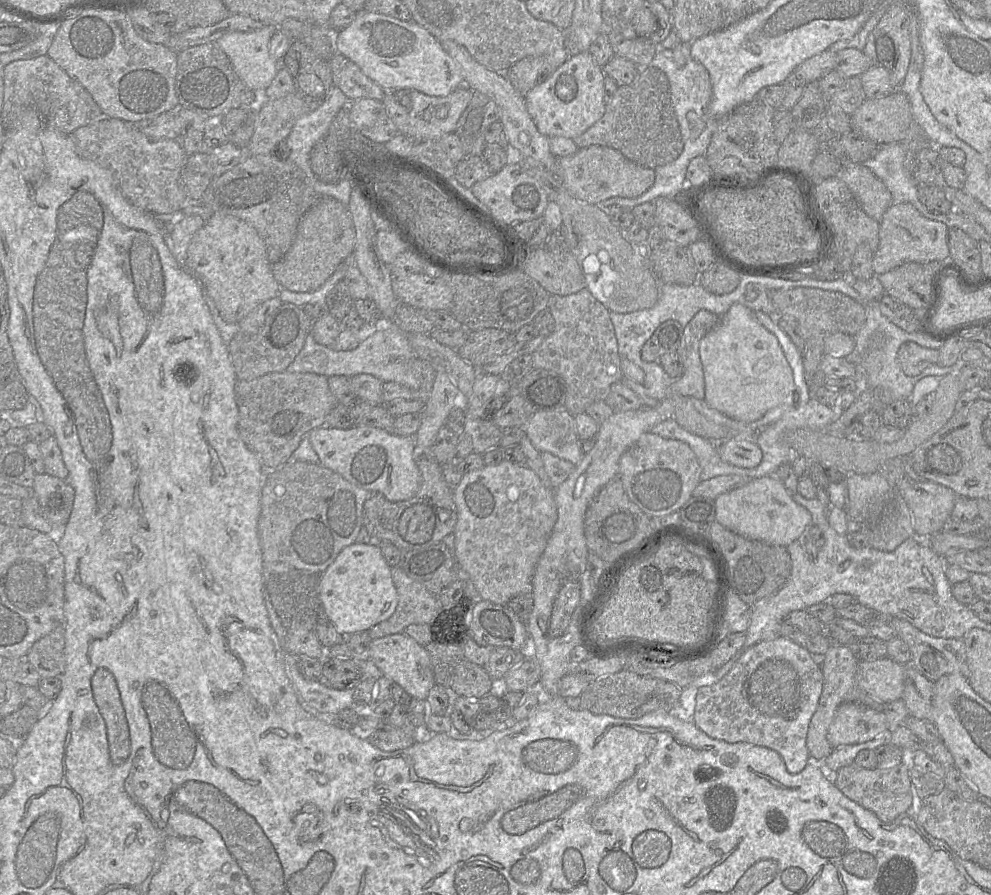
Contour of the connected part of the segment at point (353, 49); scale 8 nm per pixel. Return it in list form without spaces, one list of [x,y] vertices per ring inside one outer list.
[[[365,10],[363,12],[357,12],[356,18],[349,26],[335,32],[335,44],[338,51],[355,62],[367,77],[376,82],[386,92],[393,92],[393,95],[396,90],[407,89],[417,90],[429,96],[444,97],[449,95],[457,87],[463,85],[463,74],[459,64],[449,55],[449,53],[443,48],[442,43],[434,35],[432,35],[427,29],[417,24],[413,20],[401,21],[400,19],[394,18],[392,16],[378,12],[368,12]]]

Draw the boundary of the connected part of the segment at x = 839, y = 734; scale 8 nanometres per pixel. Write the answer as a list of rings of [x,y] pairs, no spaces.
[[[844,703],[836,710],[827,739],[833,748],[837,748],[868,742],[880,736],[887,736],[887,719],[883,711]]]

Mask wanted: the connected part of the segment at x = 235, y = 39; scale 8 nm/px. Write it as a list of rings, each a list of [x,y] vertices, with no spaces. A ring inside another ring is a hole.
[[[265,24],[251,32],[231,32],[216,43],[228,56],[239,78],[251,90],[265,90],[280,68],[269,53],[269,42],[278,25]]]

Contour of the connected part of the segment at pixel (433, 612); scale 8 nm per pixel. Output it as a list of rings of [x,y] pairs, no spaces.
[[[400,566],[391,567],[391,577],[397,592],[398,604],[390,618],[368,630],[372,640],[403,633],[413,624],[430,625],[440,611],[438,597],[410,578]]]

